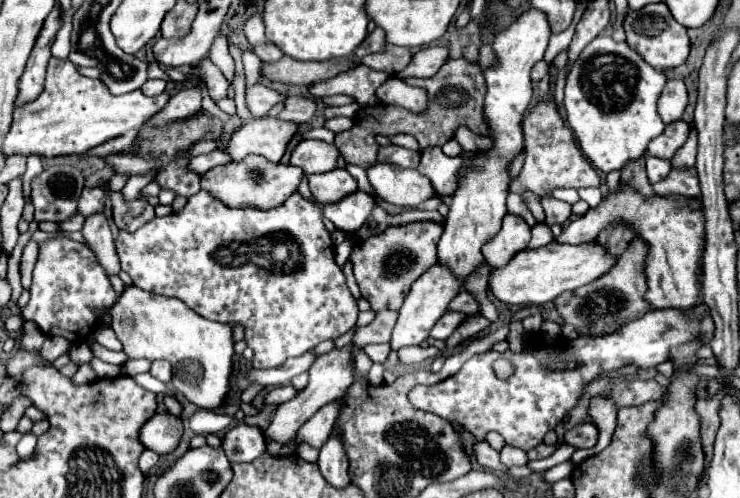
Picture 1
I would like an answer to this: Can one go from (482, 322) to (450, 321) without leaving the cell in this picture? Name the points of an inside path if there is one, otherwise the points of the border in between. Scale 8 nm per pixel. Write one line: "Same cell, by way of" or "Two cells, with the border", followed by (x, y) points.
Two cells, with the border (445, 340), (450, 338), (450, 335), (452, 335), (452, 333), (460, 326), (460, 323), (463, 320), (467, 319), (467, 316)

